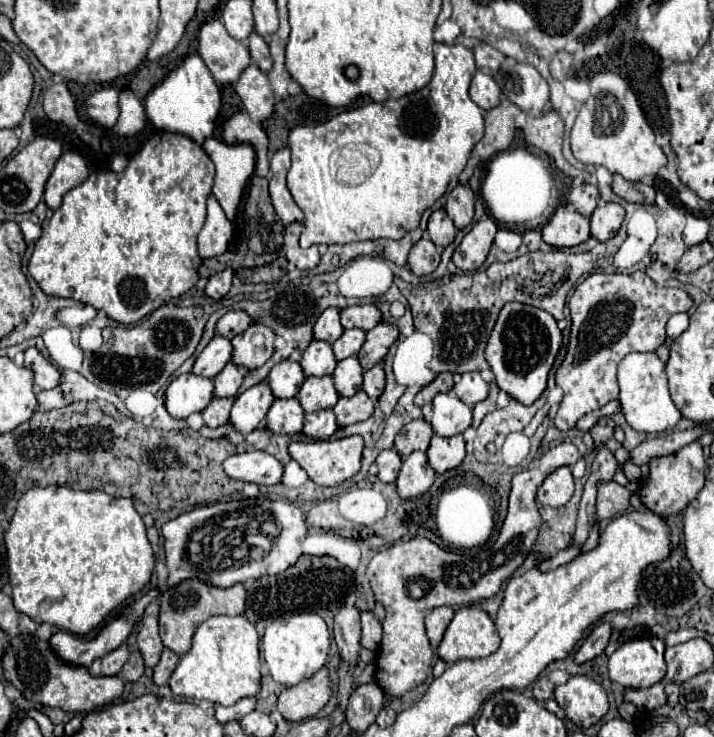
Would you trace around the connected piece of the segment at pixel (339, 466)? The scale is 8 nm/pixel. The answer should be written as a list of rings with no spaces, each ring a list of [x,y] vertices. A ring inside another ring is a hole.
[[[348,436],[342,440],[314,440],[314,442],[292,442],[288,446],[290,456],[306,470],[310,480],[318,486],[340,486],[360,470],[360,458],[364,440],[360,436]]]

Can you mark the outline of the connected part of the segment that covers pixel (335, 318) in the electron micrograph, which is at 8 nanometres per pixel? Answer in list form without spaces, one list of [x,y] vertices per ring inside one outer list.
[[[326,308],[322,316],[314,324],[314,338],[324,342],[336,342],[342,336],[344,328],[340,324],[340,310],[338,308]]]

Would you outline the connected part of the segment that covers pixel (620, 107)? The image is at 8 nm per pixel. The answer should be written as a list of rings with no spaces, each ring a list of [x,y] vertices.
[[[600,72],[590,80],[590,98],[584,102],[574,122],[570,146],[580,162],[606,166],[612,174],[616,172],[632,182],[642,176],[656,176],[666,164],[666,156],[656,144],[654,132],[648,126],[634,92],[616,72]]]

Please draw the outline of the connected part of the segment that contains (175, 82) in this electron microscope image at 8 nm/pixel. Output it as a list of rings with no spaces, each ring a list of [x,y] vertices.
[[[192,54],[182,62],[180,68],[172,70],[158,86],[152,88],[152,92],[144,100],[144,106],[146,116],[158,130],[178,132],[202,144],[212,136],[214,120],[220,110],[220,90],[202,58],[198,54]]]

